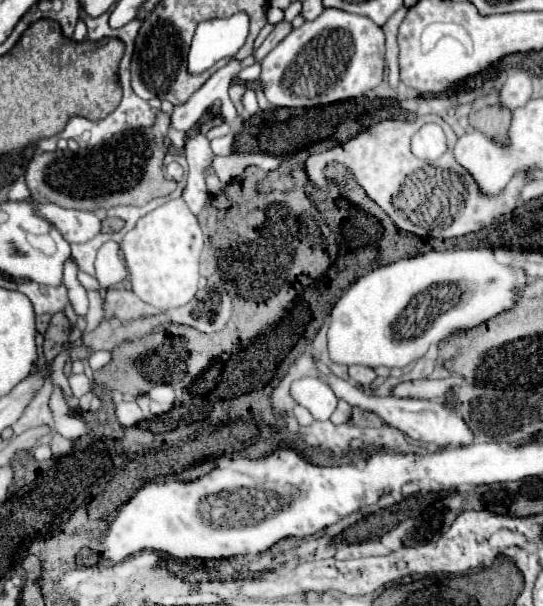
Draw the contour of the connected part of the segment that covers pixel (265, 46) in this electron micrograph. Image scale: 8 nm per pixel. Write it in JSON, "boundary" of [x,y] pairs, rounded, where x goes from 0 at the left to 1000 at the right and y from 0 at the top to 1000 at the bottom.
{"boundary":[[[516,36],[516,40],[508,40],[505,43],[505,50],[494,56],[494,63],[479,73],[479,79],[468,86],[468,99],[483,99],[523,59],[530,59],[530,53],[534,53],[538,46],[534,46],[534,36]]]}

